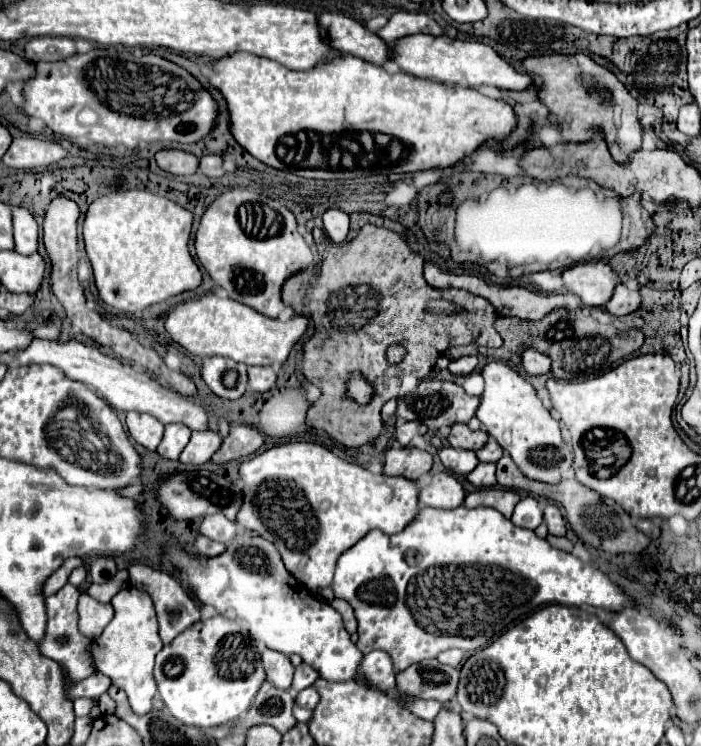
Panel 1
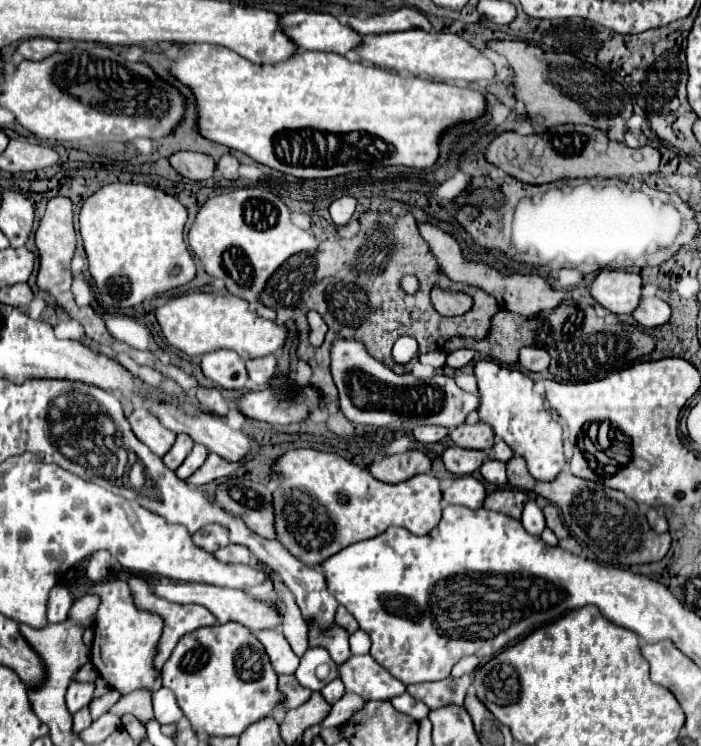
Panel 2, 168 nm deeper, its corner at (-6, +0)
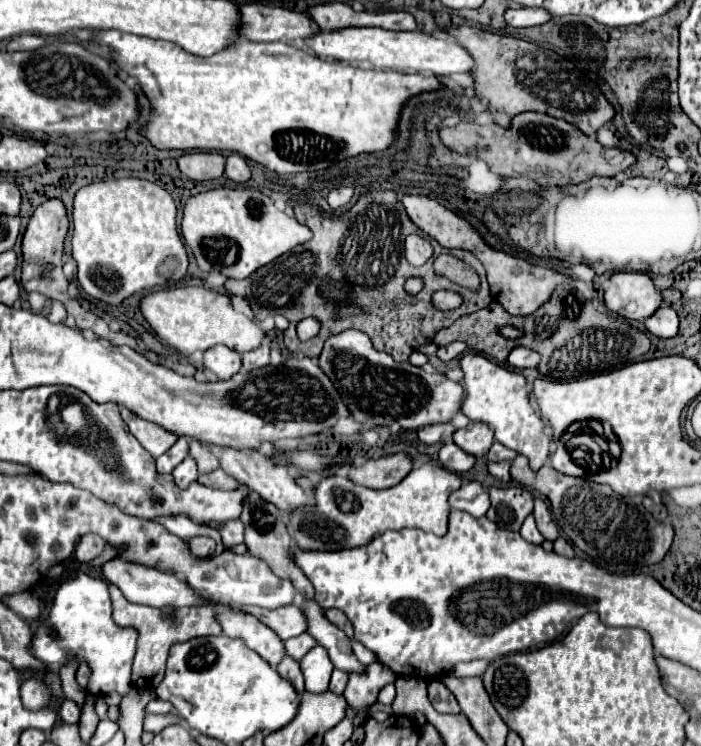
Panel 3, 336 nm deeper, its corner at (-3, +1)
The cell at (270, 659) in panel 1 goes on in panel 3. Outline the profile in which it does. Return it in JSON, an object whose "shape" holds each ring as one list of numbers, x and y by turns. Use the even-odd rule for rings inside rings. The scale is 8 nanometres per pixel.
{"shape":[[218,605,216,617,220,619,222,635,240,637,252,651,256,651,272,667,276,667,284,659,286,655,284,641,256,617,242,613,230,605]]}

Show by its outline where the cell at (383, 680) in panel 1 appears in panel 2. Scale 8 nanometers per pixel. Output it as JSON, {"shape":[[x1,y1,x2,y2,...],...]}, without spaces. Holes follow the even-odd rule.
{"shape":[[369,654,365,656,351,656,349,662,339,664,339,678,345,684,347,692,355,692,365,700,389,700,393,696,399,696,405,692,405,684,399,682,395,676,391,676,383,666,379,666]]}

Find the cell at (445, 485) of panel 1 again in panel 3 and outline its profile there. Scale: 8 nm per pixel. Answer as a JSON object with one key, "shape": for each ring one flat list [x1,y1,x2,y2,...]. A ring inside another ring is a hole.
{"shape":[[466,481,462,483,460,489,456,489,450,495,450,507,452,509,460,509,470,513,472,517,482,517,486,515,488,507,490,507,490,499,488,493,482,489,482,485,478,481]]}

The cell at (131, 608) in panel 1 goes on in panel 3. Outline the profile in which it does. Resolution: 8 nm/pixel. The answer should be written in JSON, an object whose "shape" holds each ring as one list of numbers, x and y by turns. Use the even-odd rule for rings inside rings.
{"shape":[[80,573,60,583,42,625,34,633,32,653,46,665,48,663,62,665,68,659,68,655,76,655,80,663,86,661,92,669,86,687,88,693,100,695,100,691,102,693,118,691,120,695,126,695,132,689,132,661,136,653,136,641,138,631,134,627,120,627,112,619,108,583,104,579],[48,625,52,625,58,631,56,641,48,635]]}

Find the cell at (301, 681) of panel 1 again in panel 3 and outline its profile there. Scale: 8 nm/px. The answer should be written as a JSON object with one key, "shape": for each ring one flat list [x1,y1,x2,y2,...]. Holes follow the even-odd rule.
{"shape":[[312,647,300,661,300,669,306,681,306,691,324,693,328,689,328,681,332,675,332,661,324,647]]}

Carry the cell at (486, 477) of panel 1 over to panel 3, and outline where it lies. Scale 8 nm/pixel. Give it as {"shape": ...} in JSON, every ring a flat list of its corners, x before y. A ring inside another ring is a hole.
{"shape":[[508,461,488,463,488,471,490,471,490,475,494,475,494,477,496,477,498,481,502,481,502,483,508,483,508,481,510,481,508,469,510,469,510,463,508,463]]}

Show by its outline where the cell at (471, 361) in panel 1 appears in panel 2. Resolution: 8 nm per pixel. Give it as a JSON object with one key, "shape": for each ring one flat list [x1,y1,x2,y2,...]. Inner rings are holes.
{"shape":[[461,348,461,350,455,350,455,352,449,352,447,354,447,364,451,368,463,368,465,364,469,364,473,360,475,352,473,350,467,350,467,348]]}

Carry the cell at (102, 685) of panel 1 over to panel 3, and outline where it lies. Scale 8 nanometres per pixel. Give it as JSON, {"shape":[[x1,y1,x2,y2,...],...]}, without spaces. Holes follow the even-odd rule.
{"shape":[[66,699,64,705,60,707,60,717,66,723,78,723,78,717,80,717,78,713,80,713,80,709,78,709,78,705,72,699]]}

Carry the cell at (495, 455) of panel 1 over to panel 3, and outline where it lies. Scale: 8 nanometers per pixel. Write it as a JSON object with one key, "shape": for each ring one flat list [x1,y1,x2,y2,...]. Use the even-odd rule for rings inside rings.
{"shape":[[494,443,492,447,490,447,490,451,488,451,488,459,490,461,512,461,512,459,516,459,516,451,512,451,512,449,508,449,508,447,504,447,502,443]]}

